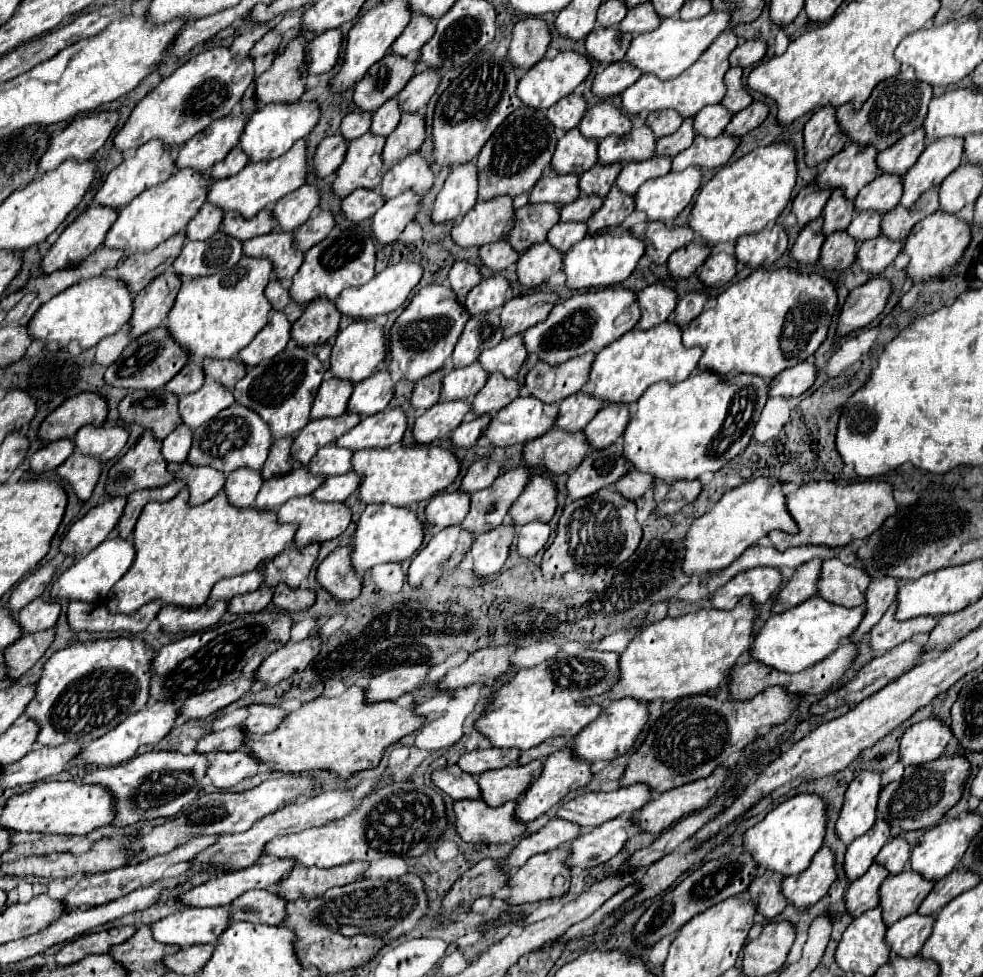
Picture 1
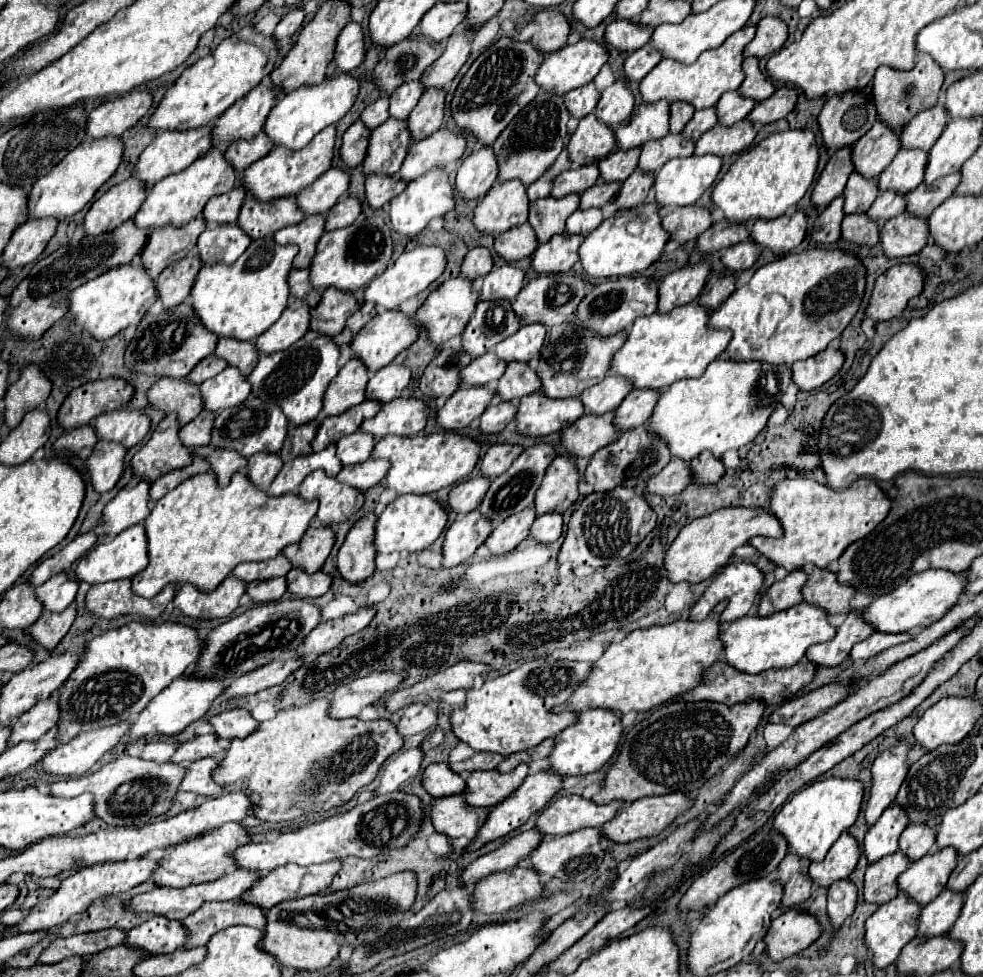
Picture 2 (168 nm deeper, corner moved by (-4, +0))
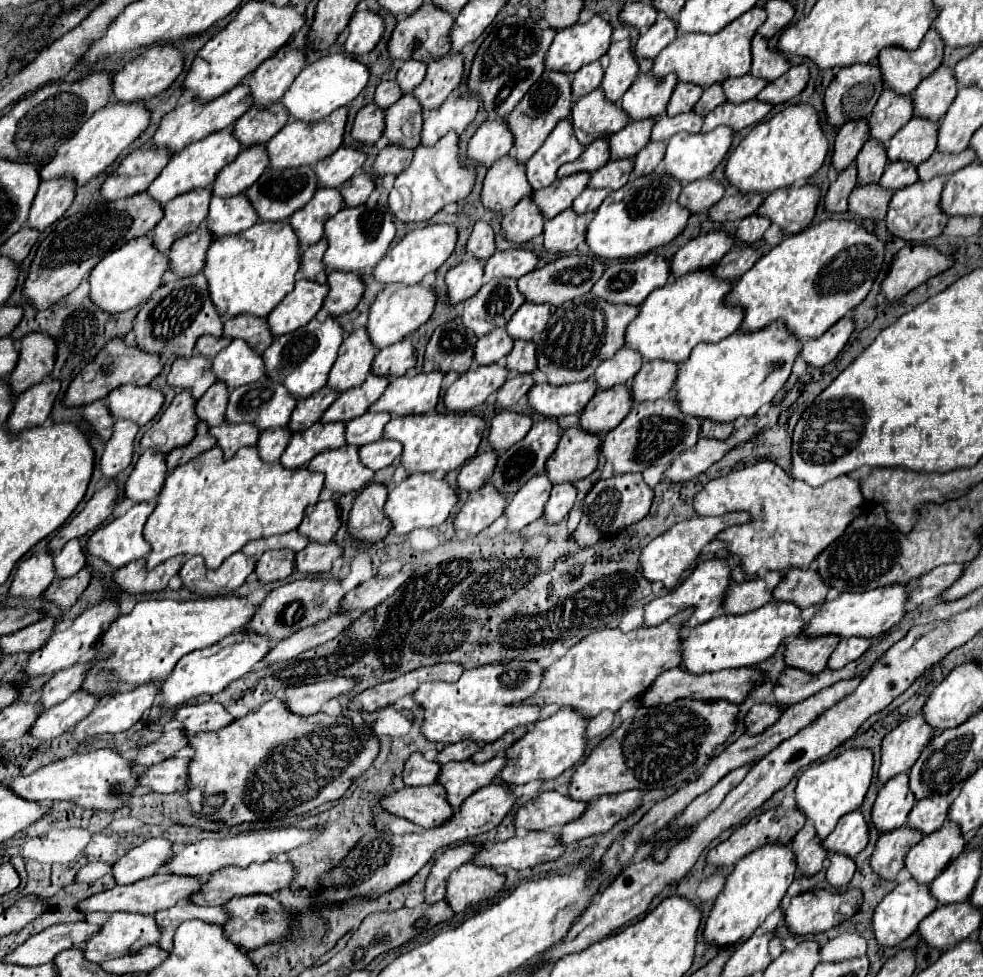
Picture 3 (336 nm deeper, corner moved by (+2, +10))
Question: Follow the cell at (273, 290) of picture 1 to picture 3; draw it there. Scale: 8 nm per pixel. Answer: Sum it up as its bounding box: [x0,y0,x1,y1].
[300,239,328,281]

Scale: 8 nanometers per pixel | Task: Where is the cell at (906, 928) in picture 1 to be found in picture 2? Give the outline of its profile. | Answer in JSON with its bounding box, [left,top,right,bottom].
[918,889,964,937]

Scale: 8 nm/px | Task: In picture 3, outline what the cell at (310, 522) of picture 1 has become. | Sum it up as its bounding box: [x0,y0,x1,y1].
[306,445,374,495]

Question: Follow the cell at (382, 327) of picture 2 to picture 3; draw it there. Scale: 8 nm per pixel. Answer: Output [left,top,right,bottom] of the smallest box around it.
[366,283,436,349]

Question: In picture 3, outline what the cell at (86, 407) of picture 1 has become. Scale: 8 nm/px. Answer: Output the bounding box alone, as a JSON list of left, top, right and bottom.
[64,339,162,407]

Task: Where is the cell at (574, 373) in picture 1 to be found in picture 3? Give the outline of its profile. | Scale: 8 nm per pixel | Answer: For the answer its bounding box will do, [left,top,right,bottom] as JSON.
[536,295,638,385]

